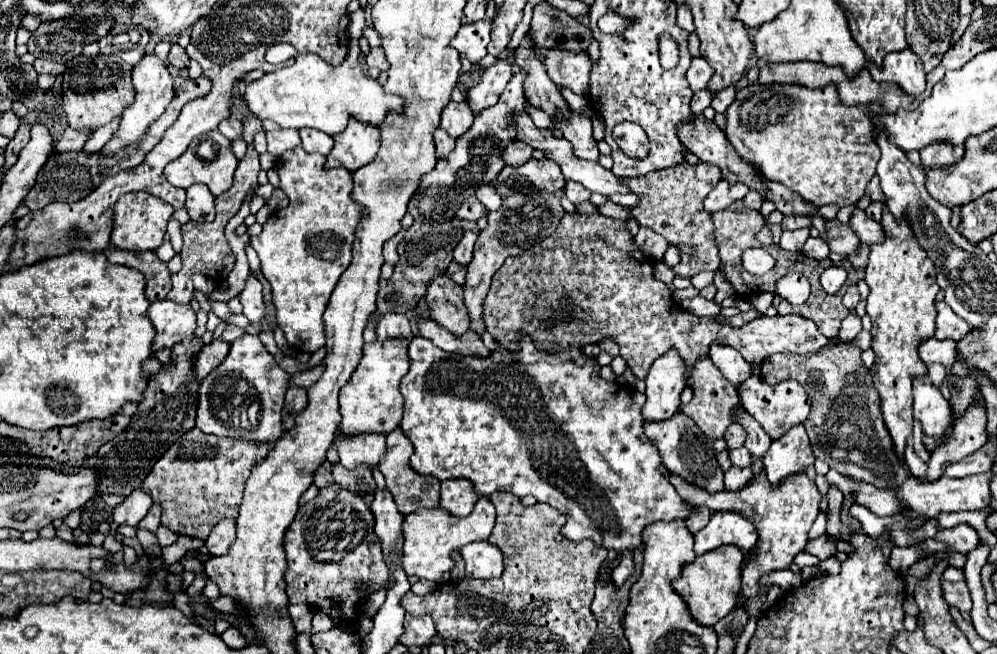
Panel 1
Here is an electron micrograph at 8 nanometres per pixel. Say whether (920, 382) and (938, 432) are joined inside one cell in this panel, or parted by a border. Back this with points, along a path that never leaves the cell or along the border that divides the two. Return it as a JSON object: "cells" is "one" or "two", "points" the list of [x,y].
{"cells":"one","points":[[921,389],[941,414]]}

